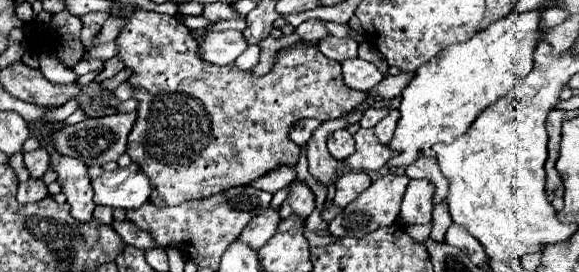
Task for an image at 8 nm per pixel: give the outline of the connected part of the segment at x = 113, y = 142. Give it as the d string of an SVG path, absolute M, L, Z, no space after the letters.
M117 113L101 119L85 119L77 125L63 127L53 135L53 143L61 155L69 155L73 159L81 159L85 165L105 165L107 161L117 161L125 153L127 135L133 129L137 113Z

